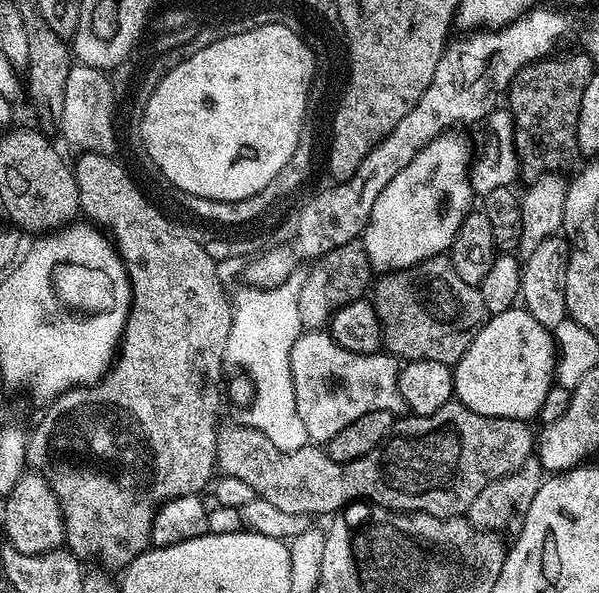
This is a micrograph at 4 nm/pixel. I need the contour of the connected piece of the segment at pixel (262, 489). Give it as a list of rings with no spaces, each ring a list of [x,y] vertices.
[[[456,400],[439,408],[432,418],[405,416],[394,421],[389,435],[374,450],[350,462],[335,460],[317,444],[280,450],[252,424],[244,425],[224,427],[218,433],[216,469],[246,481],[267,504],[310,516],[333,514],[348,502],[370,498],[374,507],[390,512],[459,518],[468,515],[475,496],[487,484],[514,474],[535,454],[535,434],[529,431],[528,421],[479,416]]]

